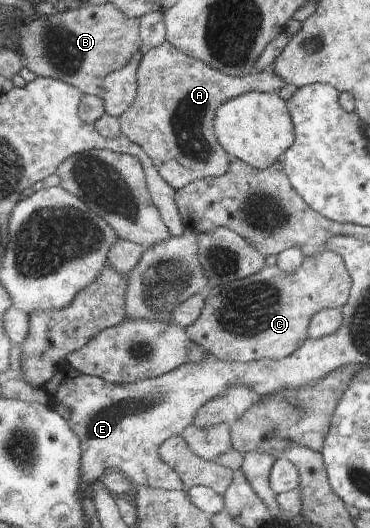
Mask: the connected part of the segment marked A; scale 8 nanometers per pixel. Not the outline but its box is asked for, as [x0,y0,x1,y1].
[118,42,286,190]

